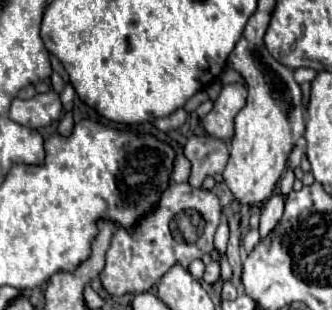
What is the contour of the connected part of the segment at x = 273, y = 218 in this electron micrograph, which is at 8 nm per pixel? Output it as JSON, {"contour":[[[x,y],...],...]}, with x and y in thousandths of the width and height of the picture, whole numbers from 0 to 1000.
{"contour":[[[819,629],[795,661],[789,661],[789,681],[783,681],[783,758],[789,765],[807,765],[807,752],[837,726],[843,700],[855,687],[855,648],[849,648],[849,629]]]}

